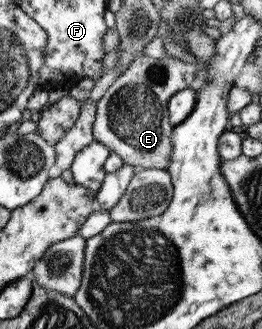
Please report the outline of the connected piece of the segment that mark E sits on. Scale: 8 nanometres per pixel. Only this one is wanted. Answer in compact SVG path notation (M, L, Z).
M138 55L96 102L91 131L93 140L103 144L110 153L117 154L124 165L166 171L172 150L172 126L166 105L174 93L192 85L199 68L201 64L198 61L183 62L170 56L154 59Z

